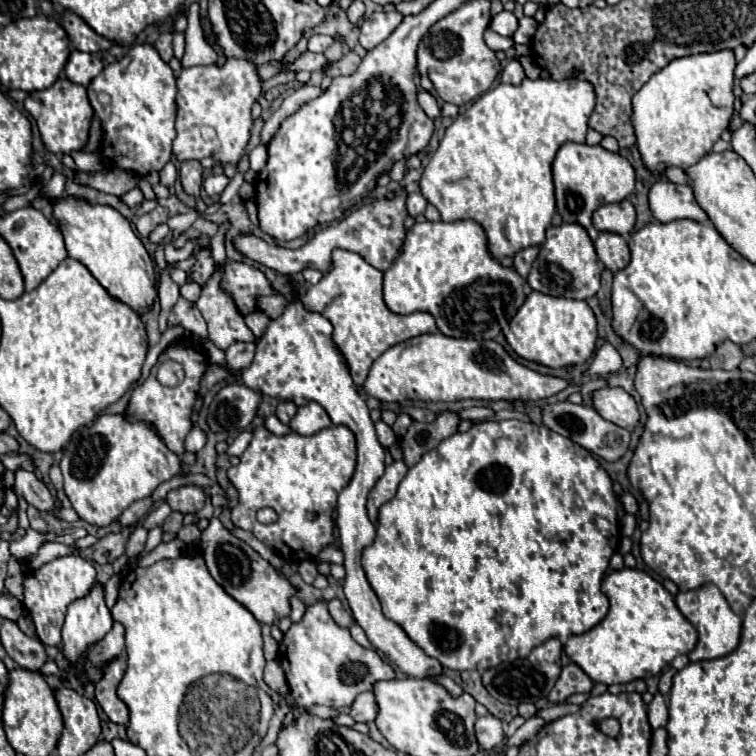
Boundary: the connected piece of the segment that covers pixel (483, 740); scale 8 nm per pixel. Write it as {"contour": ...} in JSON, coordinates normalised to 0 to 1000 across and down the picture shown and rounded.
{"contour":[[[651,944],[632,947],[630,950],[630,976],[635,981],[635,989],[653,992],[667,981],[667,958]]]}

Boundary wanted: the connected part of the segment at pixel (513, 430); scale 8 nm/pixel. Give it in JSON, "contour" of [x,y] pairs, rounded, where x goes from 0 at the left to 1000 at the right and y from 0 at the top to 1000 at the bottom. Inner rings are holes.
{"contour":[[[640,556],[627,561],[619,571],[603,571],[585,582],[574,595],[563,598],[550,616],[540,622],[524,656],[503,672],[497,714],[479,730],[479,749],[489,775],[503,791],[508,815],[524,823],[566,868],[577,870],[585,881],[598,886],[640,889],[646,881],[696,870],[704,857],[720,849],[720,844],[738,841],[743,849],[749,849],[751,841],[772,839],[799,820],[807,799],[804,791],[794,783],[794,772],[799,757],[804,754],[804,743],[815,730],[817,709],[812,709],[812,704],[820,704],[820,698],[810,635],[778,595],[714,561],[690,556]]]}

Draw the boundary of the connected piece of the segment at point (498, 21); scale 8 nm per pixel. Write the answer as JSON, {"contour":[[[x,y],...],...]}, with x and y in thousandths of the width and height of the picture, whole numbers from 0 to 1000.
{"contour":[[[664,13],[659,21],[651,24],[648,37],[651,37],[653,42],[659,42],[661,48],[667,48],[667,50],[677,50],[680,42],[685,40],[685,26],[683,26],[683,21],[680,21],[677,16]]]}

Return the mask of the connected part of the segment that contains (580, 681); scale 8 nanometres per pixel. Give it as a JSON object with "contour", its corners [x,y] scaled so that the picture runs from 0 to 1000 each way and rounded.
{"contour":[[[754,876],[743,884],[743,892],[741,892],[735,907],[730,910],[730,918],[725,921],[725,926],[749,929],[751,921],[767,918],[767,915],[780,915],[783,907],[786,907],[786,902],[762,878]]]}

